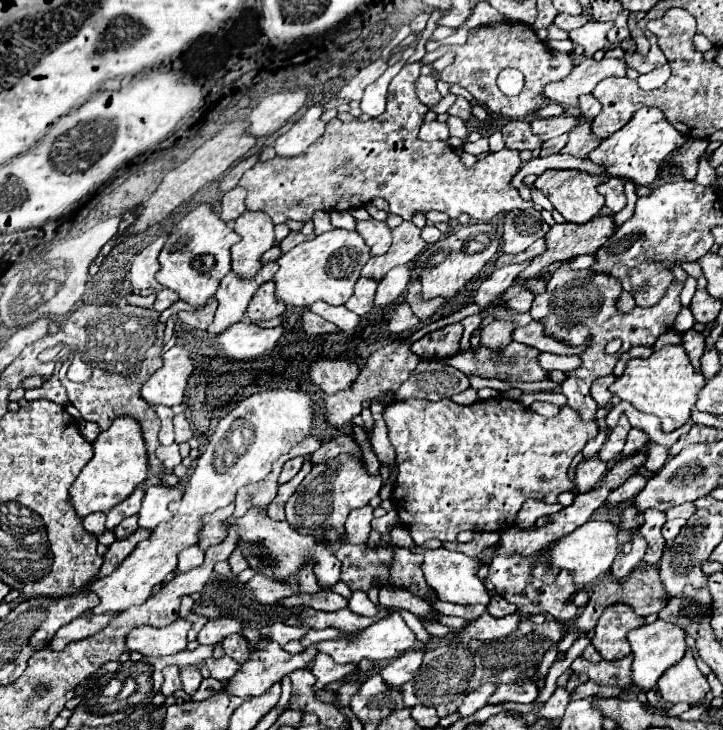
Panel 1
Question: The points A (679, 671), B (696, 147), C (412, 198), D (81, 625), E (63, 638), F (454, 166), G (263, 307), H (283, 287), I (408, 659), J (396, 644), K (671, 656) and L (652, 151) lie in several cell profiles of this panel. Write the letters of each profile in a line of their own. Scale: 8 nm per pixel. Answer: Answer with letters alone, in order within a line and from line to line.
A
B
C F
D E
G
H
I
J
K
L

